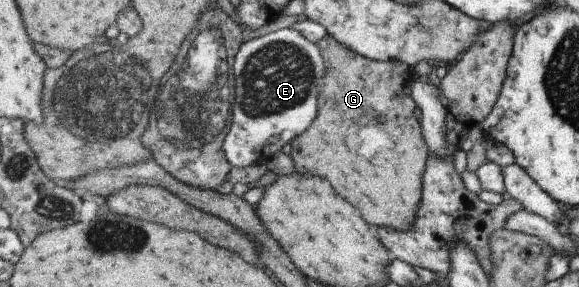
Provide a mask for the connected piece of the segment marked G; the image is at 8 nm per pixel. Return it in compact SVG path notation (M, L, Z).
M327 35L319 43L321 53L324 55L325 67L327 74L323 78L323 85L321 86L321 96L319 96L319 114L318 119L315 120L313 126L309 130L305 130L305 134L292 142L292 149L290 151L291 157L296 161L297 172L299 174L313 174L313 176L320 176L329 180L337 194L347 198L360 211L363 218L367 219L374 228L391 228L391 230L409 230L413 228L415 220L417 220L417 212L423 200L423 178L425 170L429 166L430 150L427 148L427 142L423 138L421 132L421 121L419 109L416 106L415 100L412 96L412 89L415 85L415 78L411 73L411 67L406 63L399 61L382 62L367 59L364 55L358 54L355 50L345 47L339 40L336 40L332 35Z

